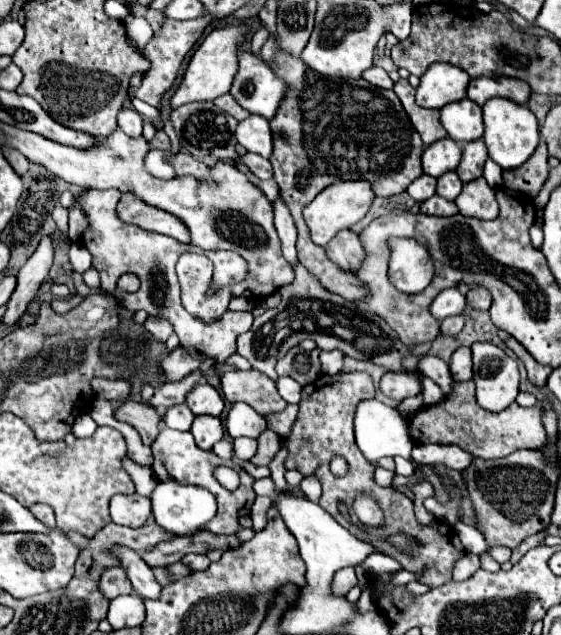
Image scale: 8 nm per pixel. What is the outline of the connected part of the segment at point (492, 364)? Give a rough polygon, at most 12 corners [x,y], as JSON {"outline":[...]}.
{"outline":[[477,342],[477,402],[501,412],[519,394],[519,368],[501,348]]}

